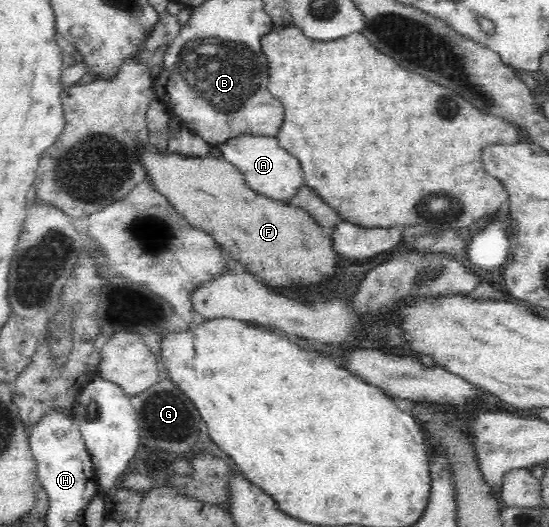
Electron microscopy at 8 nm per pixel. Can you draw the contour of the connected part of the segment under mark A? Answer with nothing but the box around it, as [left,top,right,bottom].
[218,135,303,202]

